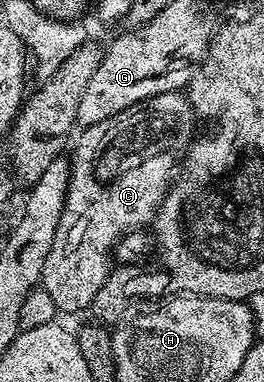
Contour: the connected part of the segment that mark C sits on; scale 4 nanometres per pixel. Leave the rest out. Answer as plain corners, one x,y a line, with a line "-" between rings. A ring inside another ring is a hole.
180,91
160,92
111,118
103,118
103,122
90,124
82,131
85,133
78,138
77,149
71,155
63,218
59,218
59,230
55,230
55,242
51,242
51,254
47,254
47,262
43,262
41,275
40,287
51,294
51,302
55,302
58,313
85,312
107,280
111,257
121,241
130,232
144,229
157,219
157,209
174,183
183,157
194,143
193,120
195,113
188,95

